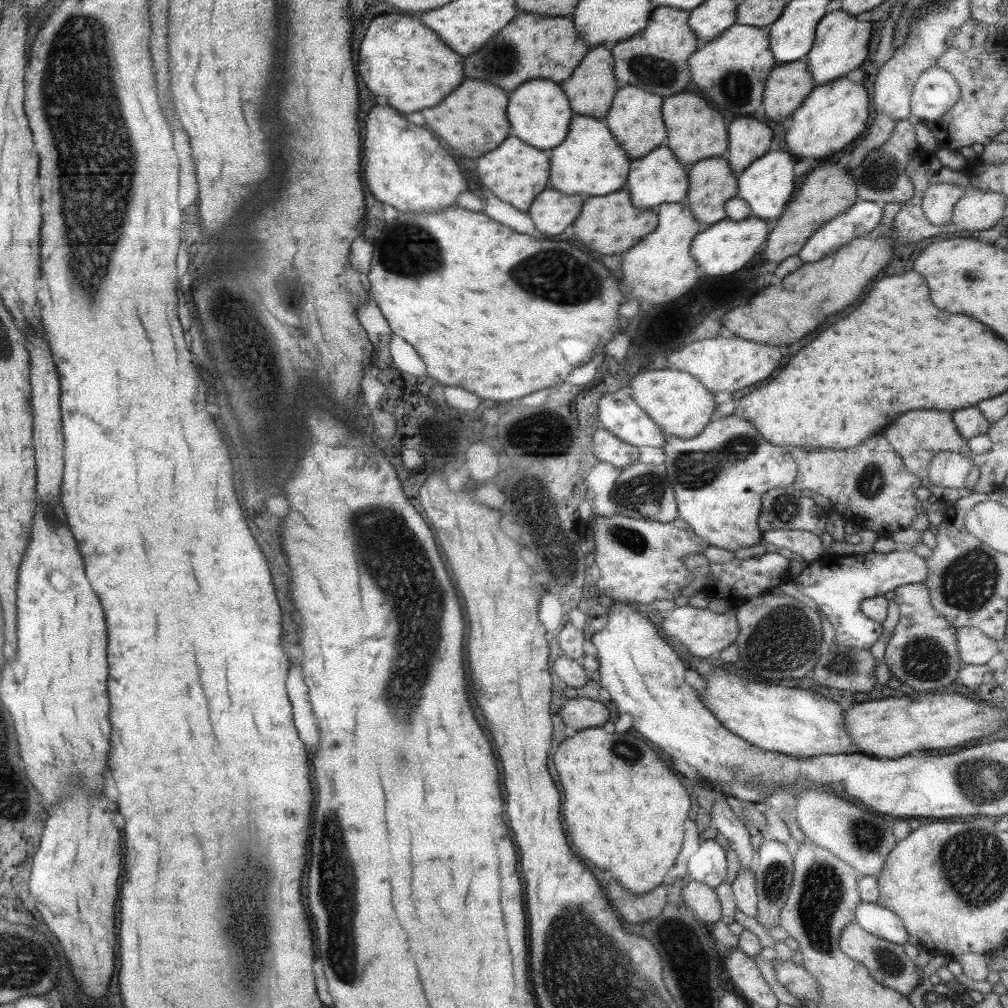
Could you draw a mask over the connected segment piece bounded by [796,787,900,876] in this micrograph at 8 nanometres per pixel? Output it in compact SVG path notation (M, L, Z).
M805 787L801 797L796 792L796 816L805 836L810 836L808 840L816 842L822 848L828 848L834 856L855 868L859 876L878 876L890 851L900 841L892 836L890 828L892 822L896 822L895 817L850 804L838 796L832 796L830 792L806 790Z

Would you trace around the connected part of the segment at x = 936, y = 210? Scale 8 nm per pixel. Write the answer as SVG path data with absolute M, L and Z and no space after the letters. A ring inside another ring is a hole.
M937 183L929 187L923 196L922 208L926 218L936 226L951 222L954 205L963 196L958 185Z

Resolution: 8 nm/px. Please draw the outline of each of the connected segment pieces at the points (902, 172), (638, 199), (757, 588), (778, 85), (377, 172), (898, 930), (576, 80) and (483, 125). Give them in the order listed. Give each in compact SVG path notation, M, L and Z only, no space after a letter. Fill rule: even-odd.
M907 119L896 121L896 128L886 144L871 150L855 170L855 183L858 185L858 196L860 199L871 200L875 203L906 202L915 195L915 187L911 175L907 170L912 158L918 156L919 142L915 126Z
M660 145L660 148L652 150L650 154L631 162L630 176L625 187L631 192L632 204L636 208L654 210L664 203L686 202L690 182L689 166L682 164L668 145Z
M767 552L756 558L738 559L736 557L728 563L710 562L710 579L708 579L703 592L712 598L726 598L732 608L736 608L740 602L765 595L783 583L792 581L789 573L790 561L791 559L782 556L782 554Z
M806 60L778 64L771 70L765 84L764 112L772 120L778 116L778 122L782 122L802 106L815 85Z
M374 106L366 118L366 126L362 128L364 128L364 134L362 134L364 180L378 202L389 204L397 208L400 213L432 214L454 206L457 204L458 195L468 190L468 182L462 170L458 168L452 154L446 148L442 148L440 140L430 130L410 124L398 110L390 106L384 106L384 108Z
M861 901L855 910L858 924L868 932L886 940L903 945L908 942L909 932L902 918L894 911L880 906L877 902Z
M598 46L598 48L590 50L586 54L586 58L582 60L582 64L576 67L570 75L570 78L562 82L562 88L570 100L574 113L588 114L594 118L606 118L606 114L614 102L614 94L618 90L616 76L614 76L613 52L606 46Z
M466 78L446 100L434 108L424 108L426 124L434 130L444 142L460 150L470 158L478 158L494 148L498 148L510 134L510 122L506 118L508 92L486 80Z

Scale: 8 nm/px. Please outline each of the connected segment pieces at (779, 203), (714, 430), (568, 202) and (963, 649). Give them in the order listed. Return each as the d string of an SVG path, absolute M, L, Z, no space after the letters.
M770 150L758 157L749 168L738 175L739 191L737 196L746 200L750 205L751 214L764 220L777 220L787 204L792 200L792 194L796 190L796 174L798 160L794 160L791 152L784 150Z
M732 415L714 418L692 440L678 440L677 436L668 436L667 440L668 444L663 446L663 452L666 452L668 478L675 492L679 518L690 524L694 533L707 540L709 545L733 553L740 548L762 543L763 531L758 526L762 495L778 485L792 485L798 474L789 446L770 444L754 425L744 418Z
M548 188L538 194L528 214L532 216L536 228L542 234L562 234L572 222L578 218L585 196L581 194L569 195Z
M973 626L957 628L960 660L965 665L984 665L998 653L998 641Z

